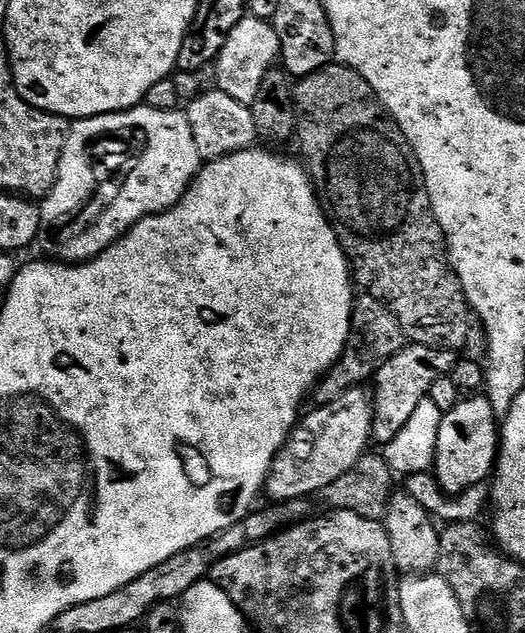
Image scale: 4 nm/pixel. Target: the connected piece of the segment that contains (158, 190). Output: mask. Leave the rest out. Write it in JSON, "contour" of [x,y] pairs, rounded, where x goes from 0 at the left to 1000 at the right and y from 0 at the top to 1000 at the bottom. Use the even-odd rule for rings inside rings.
{"contour":[[[272,163],[234,179],[143,190],[126,216],[110,280],[80,324],[70,392],[80,392],[90,408],[120,415],[173,412],[213,382],[227,381],[261,349],[309,336],[345,318],[387,259],[381,239],[373,239],[373,220],[366,220],[366,201],[352,177],[339,172],[297,175]]]}

